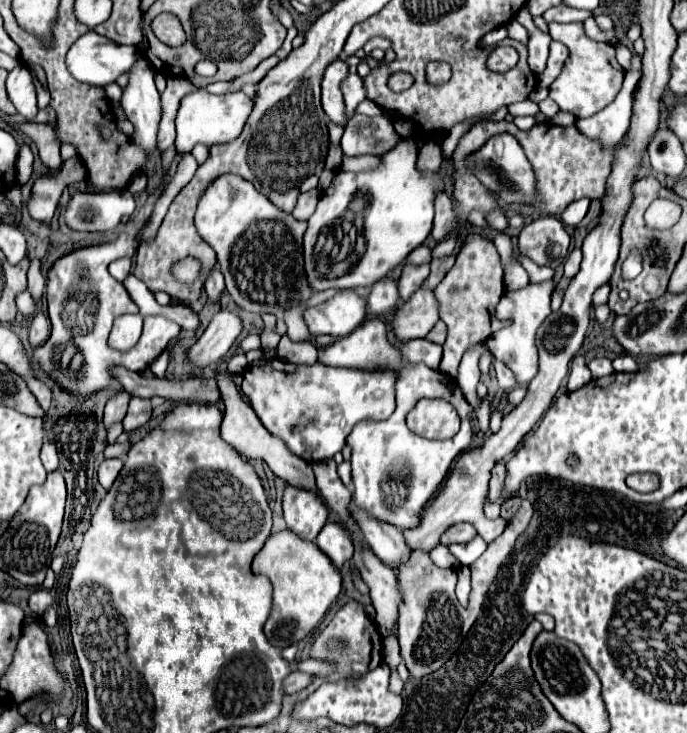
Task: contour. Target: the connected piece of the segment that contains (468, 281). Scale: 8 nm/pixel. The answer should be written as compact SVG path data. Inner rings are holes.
M467 233L453 267L435 287L433 293L439 303L439 317L447 325L447 339L443 343L439 371L457 377L457 367L463 353L473 345L485 343L491 337L491 333L505 325L503 321L493 321L493 311L504 294L501 259L493 241L477 233Z

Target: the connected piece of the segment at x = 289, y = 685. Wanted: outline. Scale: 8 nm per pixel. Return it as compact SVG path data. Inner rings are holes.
M293 671L293 673L289 673L289 675L283 679L283 691L285 691L285 693L297 693L297 691L305 689L309 683L311 683L311 675Z

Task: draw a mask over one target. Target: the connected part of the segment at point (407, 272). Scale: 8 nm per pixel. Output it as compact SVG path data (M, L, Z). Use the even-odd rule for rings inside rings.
M405 263L401 269L401 277L397 281L401 299L407 301L421 287L421 283L427 279L427 275L429 275L429 263L423 263L423 265Z

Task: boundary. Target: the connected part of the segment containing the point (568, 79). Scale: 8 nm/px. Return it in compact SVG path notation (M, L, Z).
M549 23L549 35L569 49L563 73L549 87L549 97L559 105L559 109L581 119L591 117L609 103L613 103L613 99L621 91L625 77L623 67L617 63L615 47L611 43L599 43L589 39L585 35L583 23Z

